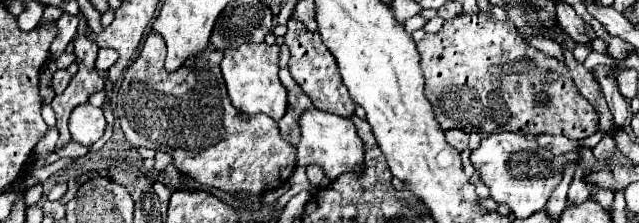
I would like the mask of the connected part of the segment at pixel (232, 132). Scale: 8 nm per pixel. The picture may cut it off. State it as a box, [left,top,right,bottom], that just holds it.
[115,33,295,193]

